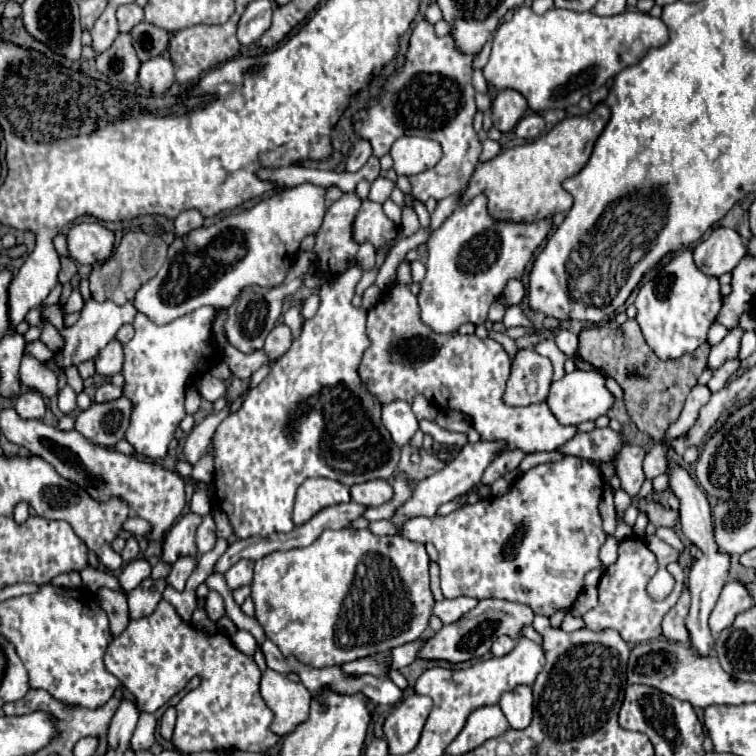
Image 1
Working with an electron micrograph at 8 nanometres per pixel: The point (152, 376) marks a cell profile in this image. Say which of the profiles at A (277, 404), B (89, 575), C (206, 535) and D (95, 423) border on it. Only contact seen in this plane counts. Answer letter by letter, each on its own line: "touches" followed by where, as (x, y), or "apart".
A: apart
B: apart
C: apart
D: touches (130, 414)

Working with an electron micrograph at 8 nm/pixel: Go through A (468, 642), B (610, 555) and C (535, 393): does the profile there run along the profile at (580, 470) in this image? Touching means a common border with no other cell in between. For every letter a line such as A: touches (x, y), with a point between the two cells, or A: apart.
A: touches (512, 601)
B: touches (599, 555)
C: apart

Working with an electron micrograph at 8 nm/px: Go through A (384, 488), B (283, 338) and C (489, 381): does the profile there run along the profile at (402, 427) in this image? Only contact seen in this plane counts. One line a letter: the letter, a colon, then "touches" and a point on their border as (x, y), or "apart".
A: apart
B: apart
C: touches (396, 400)

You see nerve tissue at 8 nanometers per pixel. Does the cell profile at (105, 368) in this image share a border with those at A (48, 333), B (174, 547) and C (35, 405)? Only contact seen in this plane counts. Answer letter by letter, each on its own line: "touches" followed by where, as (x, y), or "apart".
A: apart
B: apart
C: apart

